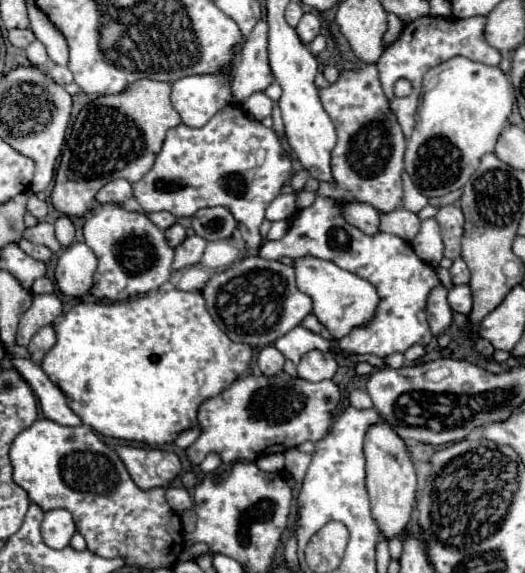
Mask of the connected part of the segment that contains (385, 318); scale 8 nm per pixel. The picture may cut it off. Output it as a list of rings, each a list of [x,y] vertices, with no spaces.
[[[319,197],[309,209],[297,211],[291,229],[283,239],[265,241],[259,249],[263,259],[299,259],[299,257],[319,257],[333,261],[341,269],[347,269],[361,279],[369,281],[379,295],[379,305],[367,329],[353,329],[349,335],[339,339],[339,349],[345,353],[371,353],[377,357],[387,357],[391,353],[405,353],[411,345],[429,345],[431,331],[427,323],[427,297],[433,287],[439,285],[437,273],[431,265],[415,255],[411,245],[397,235],[383,233],[383,237],[371,237],[349,225],[339,211],[335,199]]]

